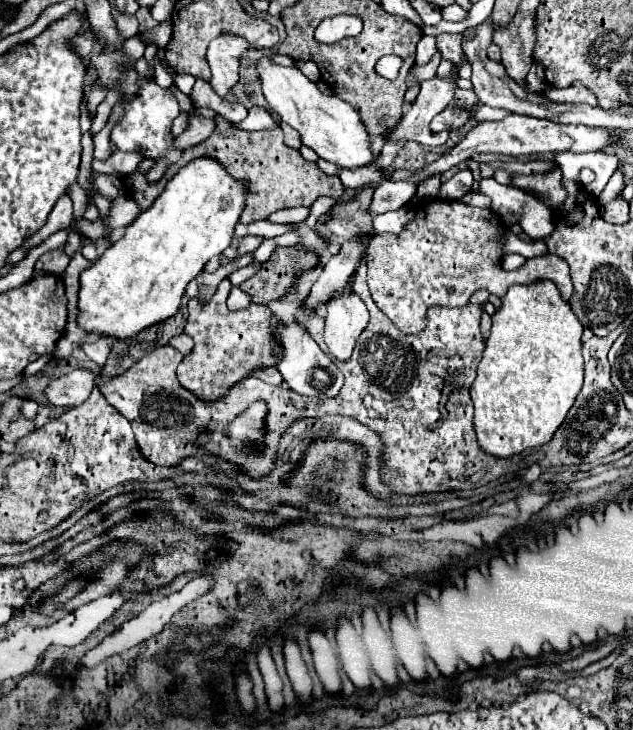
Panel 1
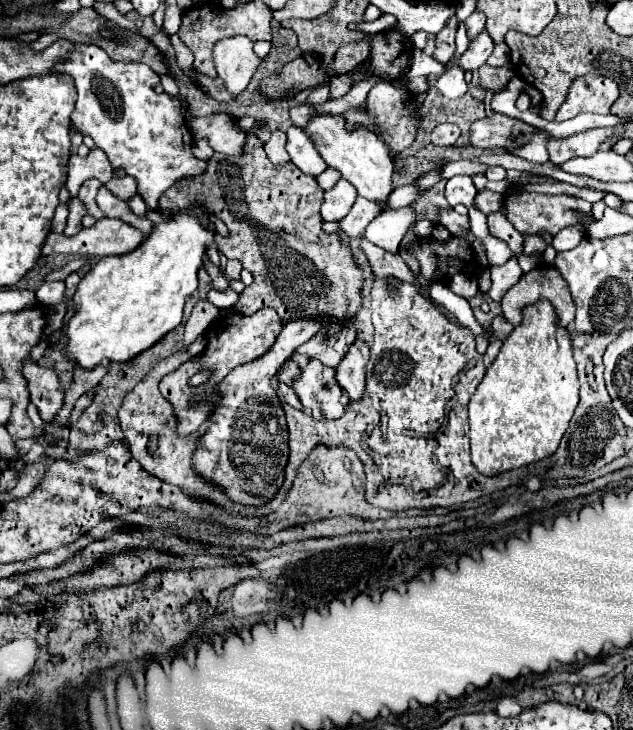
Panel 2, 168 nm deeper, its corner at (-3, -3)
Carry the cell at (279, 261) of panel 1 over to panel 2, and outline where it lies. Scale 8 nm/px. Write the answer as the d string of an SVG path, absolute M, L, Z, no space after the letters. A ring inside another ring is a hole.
M248 134L244 142L242 156L224 156L214 154L208 160L208 168L200 176L190 176L178 180L172 188L168 188L158 202L160 210L178 210L186 206L186 200L204 200L204 208L210 210L228 226L230 238L218 240L218 250L226 258L236 258L254 274L254 282L244 288L234 310L238 314L254 314L260 308L274 308L282 320L316 316L322 318L322 324L330 322L330 316L338 318L338 322L356 316L360 310L360 286L362 274L358 272L348 244L340 240L338 234L322 232L320 206L324 202L324 190L318 186L314 176L300 172L292 162L272 164L264 152L264 142L256 134Z

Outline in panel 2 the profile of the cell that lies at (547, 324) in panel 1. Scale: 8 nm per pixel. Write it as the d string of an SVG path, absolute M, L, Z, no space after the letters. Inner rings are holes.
M538 300L524 308L524 320L504 340L496 360L486 370L482 382L468 404L470 416L470 446L472 464L486 476L514 470L546 456L552 456L568 428L568 422L578 404L578 370L572 356L570 332L558 326L556 312L548 300Z

